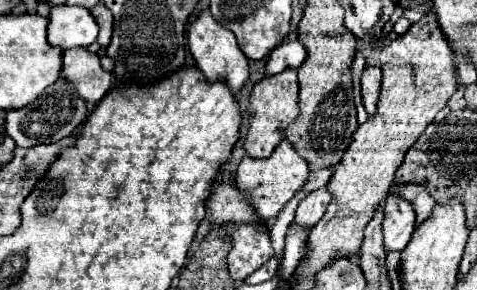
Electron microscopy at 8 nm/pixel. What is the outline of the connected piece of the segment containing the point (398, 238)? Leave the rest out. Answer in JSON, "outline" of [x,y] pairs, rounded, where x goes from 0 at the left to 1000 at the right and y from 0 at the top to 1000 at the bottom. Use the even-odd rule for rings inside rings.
{"outline":[[[828,672],[828,679],[811,686],[807,734],[811,734],[811,748],[803,762],[803,859],[811,879],[820,866],[845,866],[853,852],[853,838],[862,831],[862,803],[870,797],[870,728],[845,679]]]}

